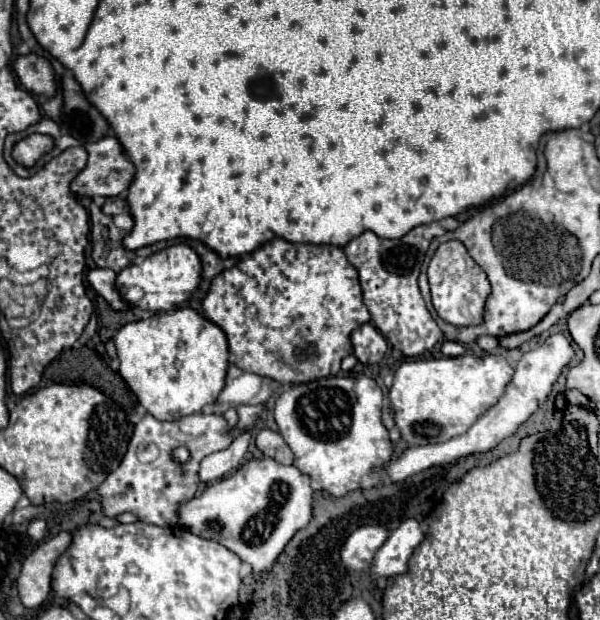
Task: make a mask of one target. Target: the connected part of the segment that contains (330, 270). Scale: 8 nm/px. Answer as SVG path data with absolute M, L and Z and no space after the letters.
M275 237L251 255L245 255L235 267L219 273L211 281L211 289L201 305L205 319L225 333L229 353L237 357L235 365L241 371L289 385L337 375L341 359L351 353L351 331L371 319L363 303L357 269L349 263L341 247L297 245L281 237Z

